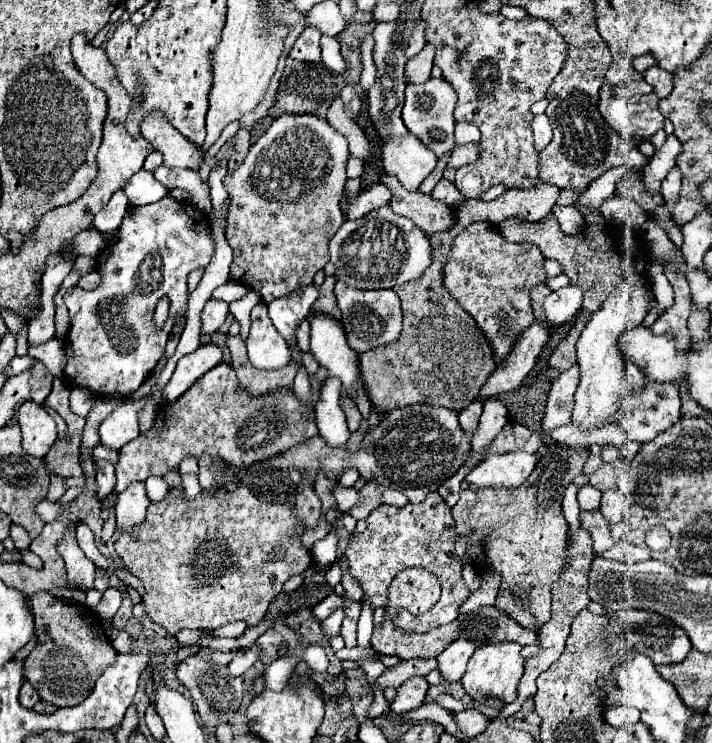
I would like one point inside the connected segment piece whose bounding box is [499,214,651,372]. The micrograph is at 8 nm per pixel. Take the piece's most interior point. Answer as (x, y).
(596, 256)

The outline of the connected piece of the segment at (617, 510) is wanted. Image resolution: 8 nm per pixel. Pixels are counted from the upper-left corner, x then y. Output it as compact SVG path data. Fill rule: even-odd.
M609 488L609 490L603 490L599 510L611 524L617 524L623 518L623 514L629 510L629 504L625 502L623 492L619 492L617 488Z

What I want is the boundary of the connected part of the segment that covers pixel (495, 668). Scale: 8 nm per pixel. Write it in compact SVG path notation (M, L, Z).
M493 642L479 646L467 662L467 672L461 680L463 688L471 696L497 696L503 702L513 702L517 696L517 684L523 676L523 658L521 658L521 644L517 642Z

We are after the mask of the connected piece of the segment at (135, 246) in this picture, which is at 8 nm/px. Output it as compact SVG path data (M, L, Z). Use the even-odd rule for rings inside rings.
M165 196L155 204L129 208L119 226L119 240L97 256L97 272L101 274L103 284L91 292L81 290L79 286L69 288L65 292L63 300L69 308L71 328L65 340L67 364L65 364L63 376L67 378L71 388L87 388L95 396L117 394L121 398L127 398L151 374L151 370L163 356L169 332L177 316L185 314L187 310L187 296L189 296L187 276L191 270L205 268L209 264L213 246L215 246L211 240L207 216L205 216L205 224L201 224L201 222L195 222L189 214L203 214L203 212L199 212L189 204L181 204L171 196ZM163 296L169 296L171 306L169 306L169 316L163 330L157 332L153 326L153 314L155 314L157 302Z

